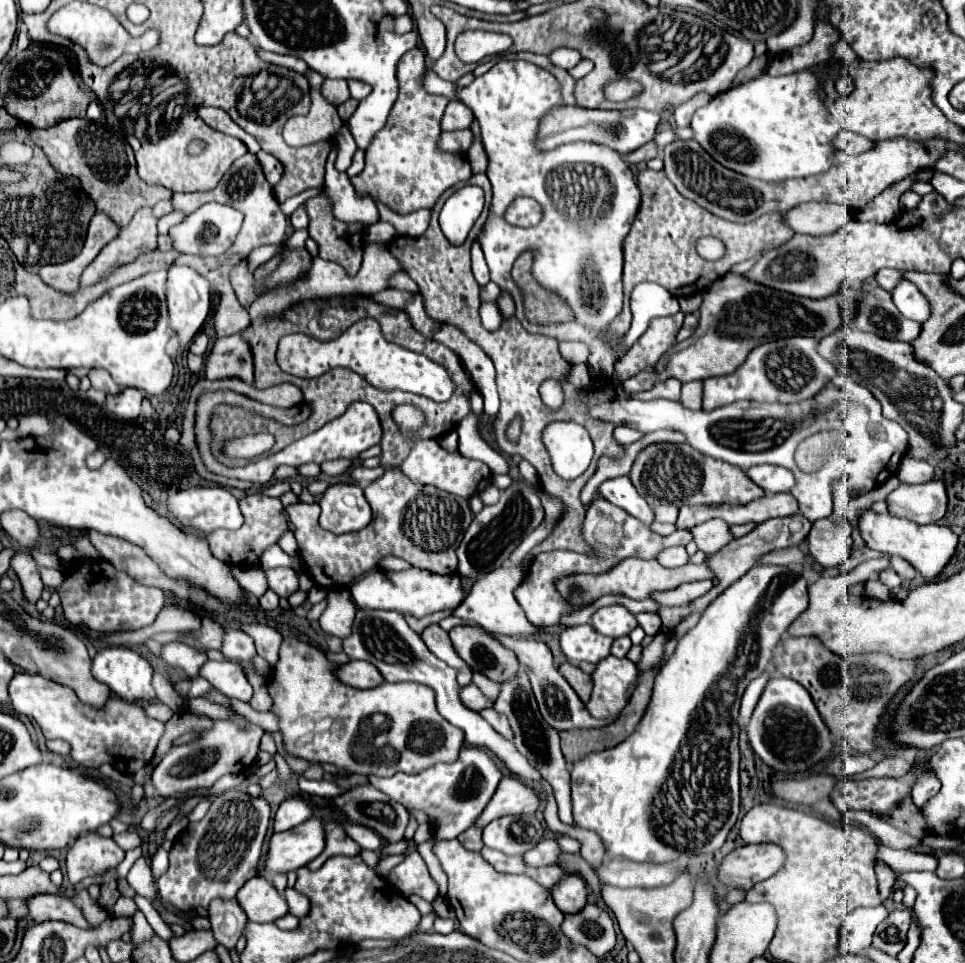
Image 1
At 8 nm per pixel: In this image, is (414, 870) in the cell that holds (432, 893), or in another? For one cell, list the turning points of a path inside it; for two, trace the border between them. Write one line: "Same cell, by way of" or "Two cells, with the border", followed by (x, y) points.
Same cell, by way of (425, 877)

